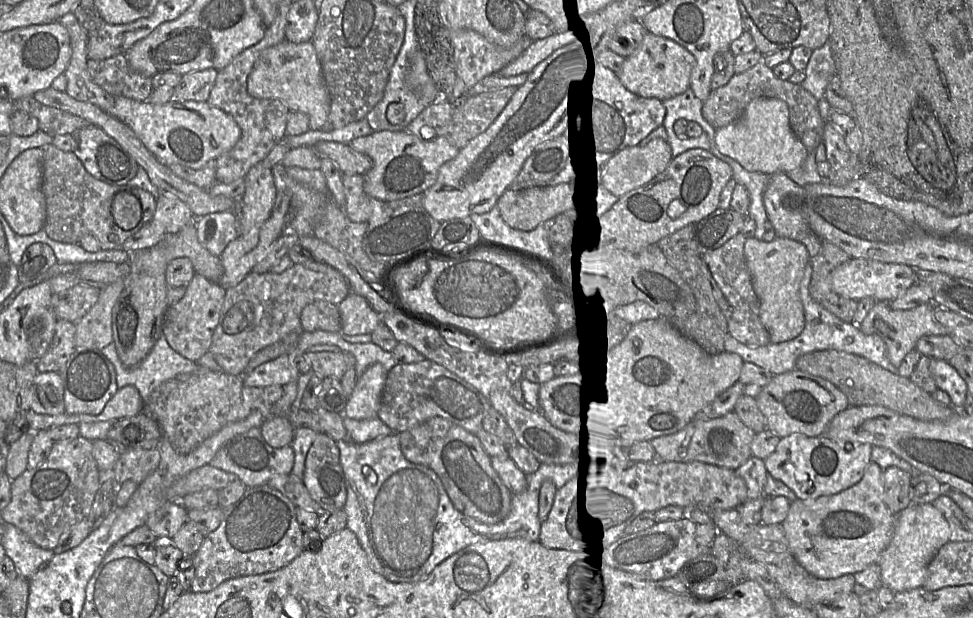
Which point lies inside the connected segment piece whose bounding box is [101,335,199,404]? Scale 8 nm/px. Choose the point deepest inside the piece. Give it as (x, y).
(162, 363)

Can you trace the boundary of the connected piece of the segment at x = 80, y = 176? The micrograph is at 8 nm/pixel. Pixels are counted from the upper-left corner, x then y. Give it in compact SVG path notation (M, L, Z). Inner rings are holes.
M52 143L44 146L42 161L42 193L46 201L44 231L54 241L78 244L86 235L94 236L102 250L121 249L122 244L153 220L157 199L148 191L129 184L111 185L93 177L73 151L62 151ZM118 192L136 196L142 206L142 218L131 230L123 230L114 221L111 206Z

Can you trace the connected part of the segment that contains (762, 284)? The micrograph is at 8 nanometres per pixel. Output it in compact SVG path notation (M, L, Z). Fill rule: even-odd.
M753 236L746 238L744 256L753 289L760 302L760 320L769 333L770 344L779 344L798 337L805 327L805 314L799 288L804 270L810 261L806 246L787 238L776 237L771 242L765 242Z

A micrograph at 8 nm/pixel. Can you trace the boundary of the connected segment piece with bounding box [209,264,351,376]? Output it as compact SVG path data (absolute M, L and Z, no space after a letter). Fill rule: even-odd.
M294 264L280 274L251 272L238 285L226 290L209 352L223 372L243 376L247 364L257 352L291 333L301 336L304 330L300 316L305 306L318 300L339 306L350 292L348 281L335 268L319 272Z

